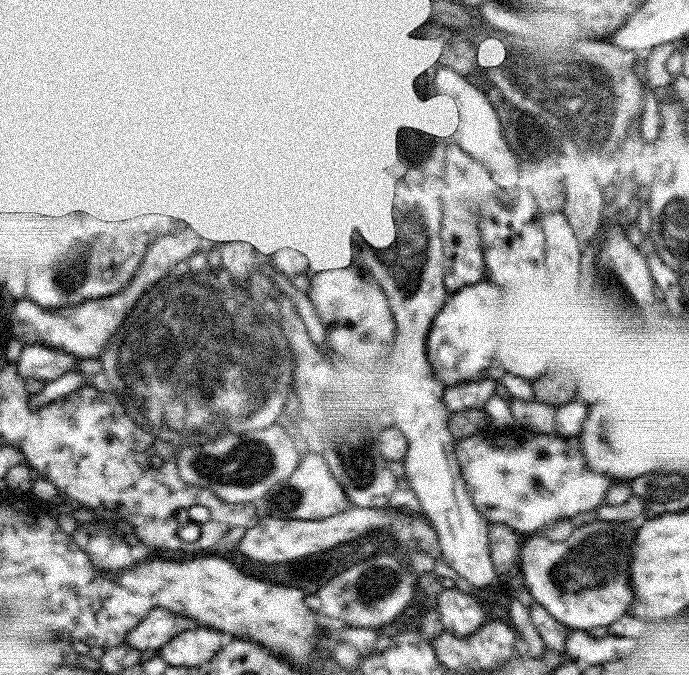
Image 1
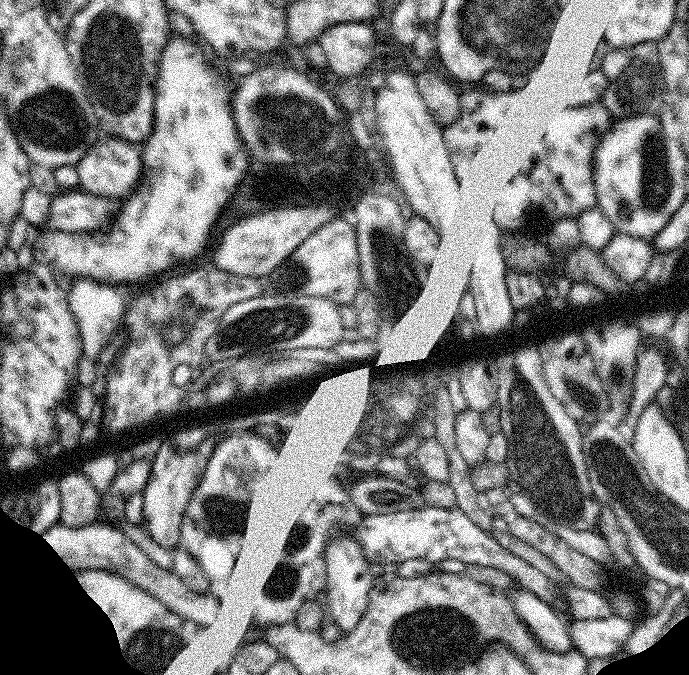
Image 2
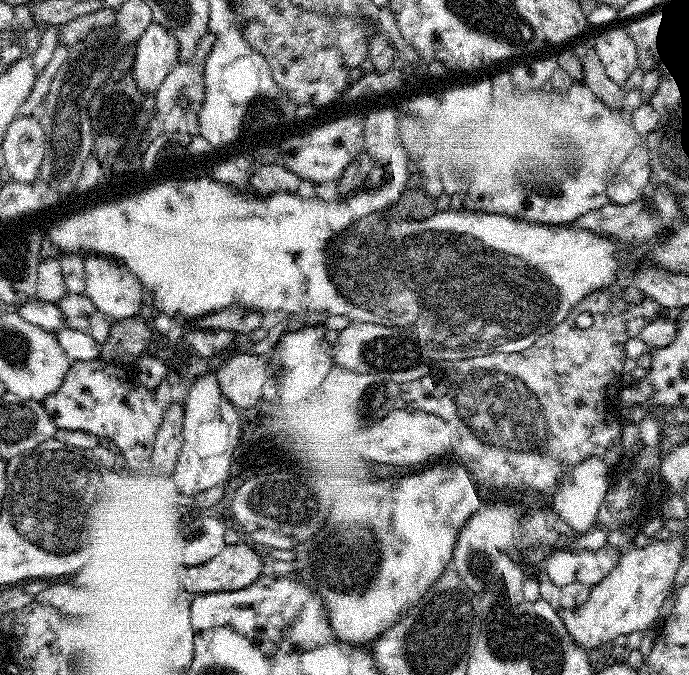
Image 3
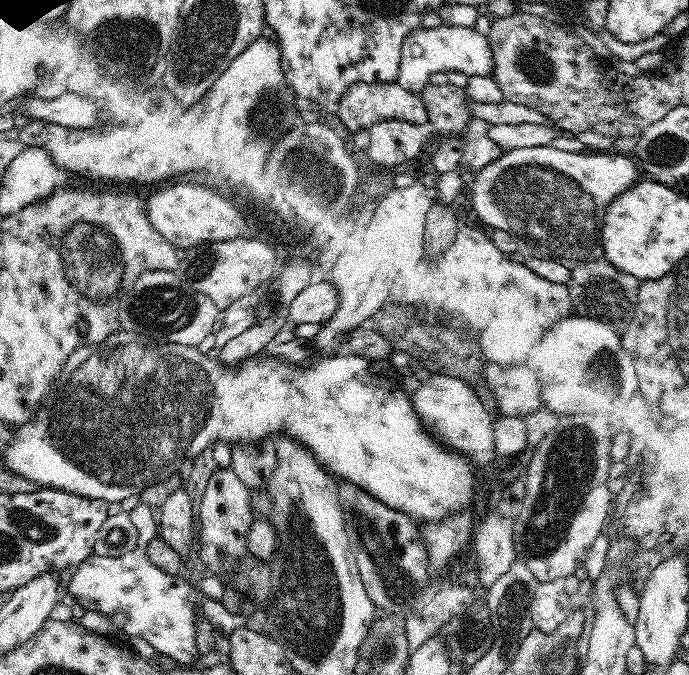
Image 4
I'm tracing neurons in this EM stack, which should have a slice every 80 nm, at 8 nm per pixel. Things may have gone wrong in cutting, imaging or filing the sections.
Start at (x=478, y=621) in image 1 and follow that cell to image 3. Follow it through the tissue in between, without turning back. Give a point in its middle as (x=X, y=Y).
(x=199, y=542)

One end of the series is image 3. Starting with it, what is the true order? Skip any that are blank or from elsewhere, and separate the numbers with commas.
3, 4, 2, 1

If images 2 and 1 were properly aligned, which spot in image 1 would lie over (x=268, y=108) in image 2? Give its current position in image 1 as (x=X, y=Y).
(x=364, y=599)

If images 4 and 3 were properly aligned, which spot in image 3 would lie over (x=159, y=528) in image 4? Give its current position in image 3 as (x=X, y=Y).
(x=411, y=172)

